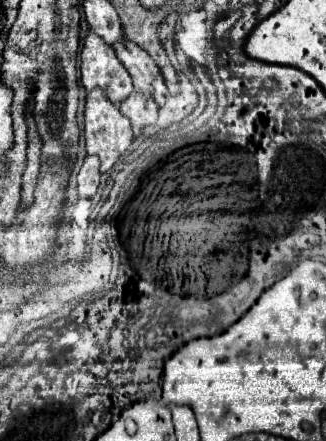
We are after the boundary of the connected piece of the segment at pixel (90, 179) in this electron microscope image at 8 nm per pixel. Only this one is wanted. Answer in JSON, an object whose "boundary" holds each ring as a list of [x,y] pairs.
{"boundary":[[[87,156],[79,174],[77,174],[77,190],[79,196],[83,198],[91,198],[95,196],[97,188],[99,188],[99,180],[101,180],[101,172],[99,172],[99,158],[97,156]]]}

